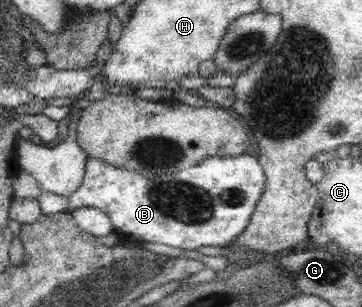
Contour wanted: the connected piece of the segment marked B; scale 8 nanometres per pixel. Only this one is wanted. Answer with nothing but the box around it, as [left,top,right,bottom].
[38,155,265,250]

